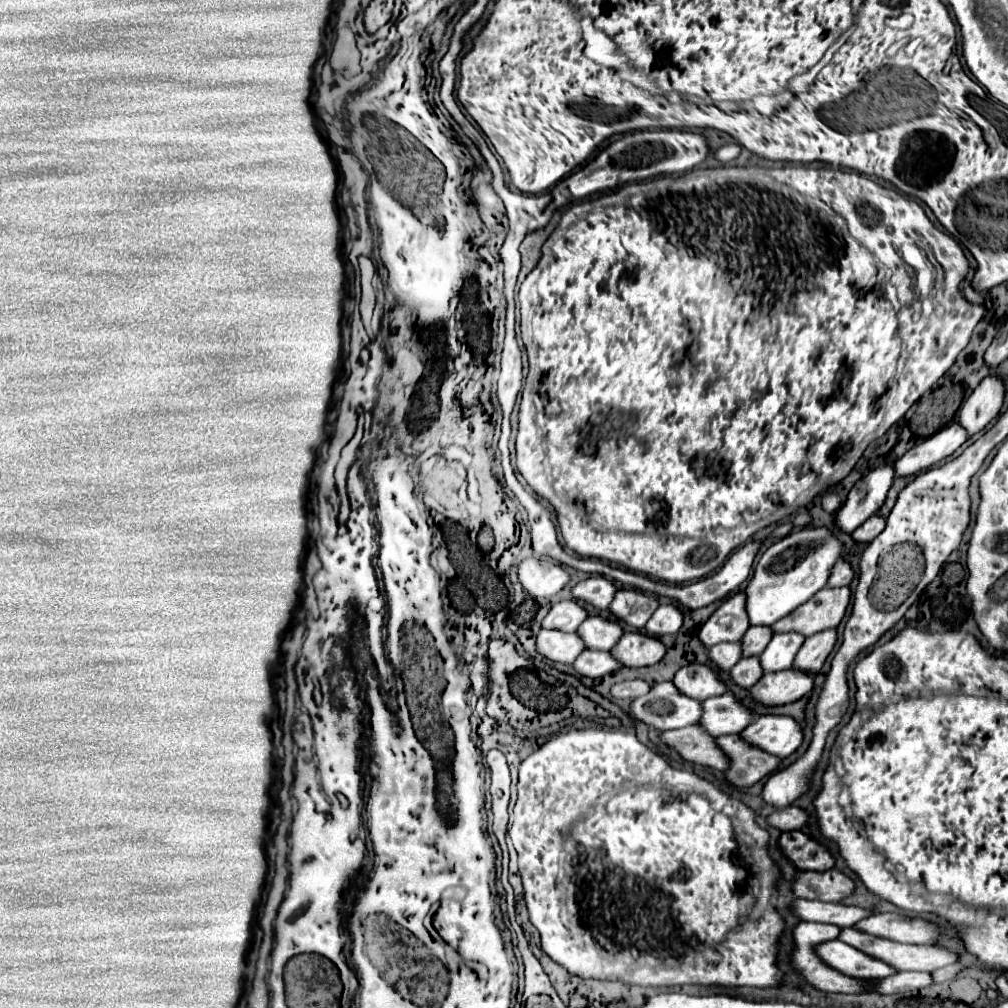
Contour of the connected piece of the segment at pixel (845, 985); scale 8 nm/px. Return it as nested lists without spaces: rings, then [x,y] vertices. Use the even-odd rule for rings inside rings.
[[[799,923],[795,927],[795,943],[797,943],[797,949],[795,949],[795,955],[793,955],[793,963],[801,969],[803,977],[817,989],[821,991],[831,991],[831,993],[867,993],[867,991],[873,991],[873,985],[869,983],[869,979],[857,979],[857,977],[849,977],[849,975],[843,975],[841,971],[829,967],[827,963],[821,961],[821,957],[817,955],[817,945],[825,943],[825,941],[833,941],[839,937],[841,929],[837,925],[827,925],[827,923]]]

